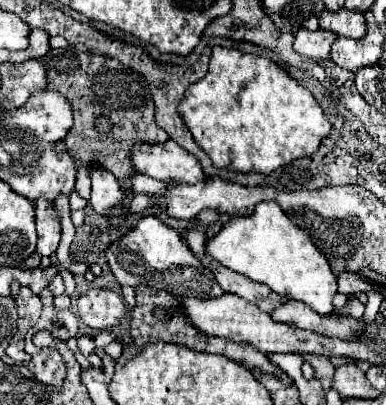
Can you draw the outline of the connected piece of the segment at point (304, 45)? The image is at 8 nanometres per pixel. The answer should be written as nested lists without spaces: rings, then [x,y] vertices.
[[[300,29],[294,37],[294,51],[310,59],[326,59],[330,57],[330,45],[334,39],[336,35],[324,29],[316,29],[316,31]]]

